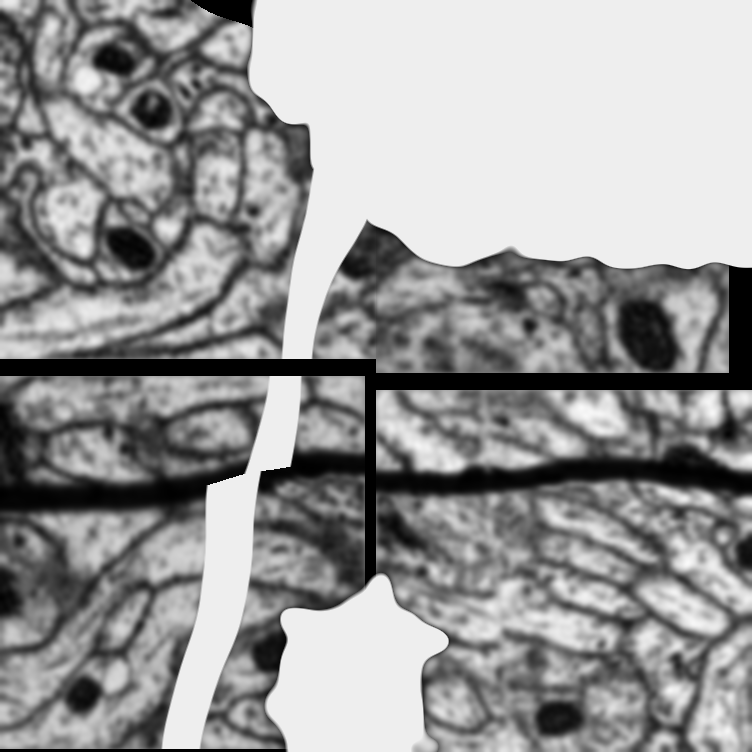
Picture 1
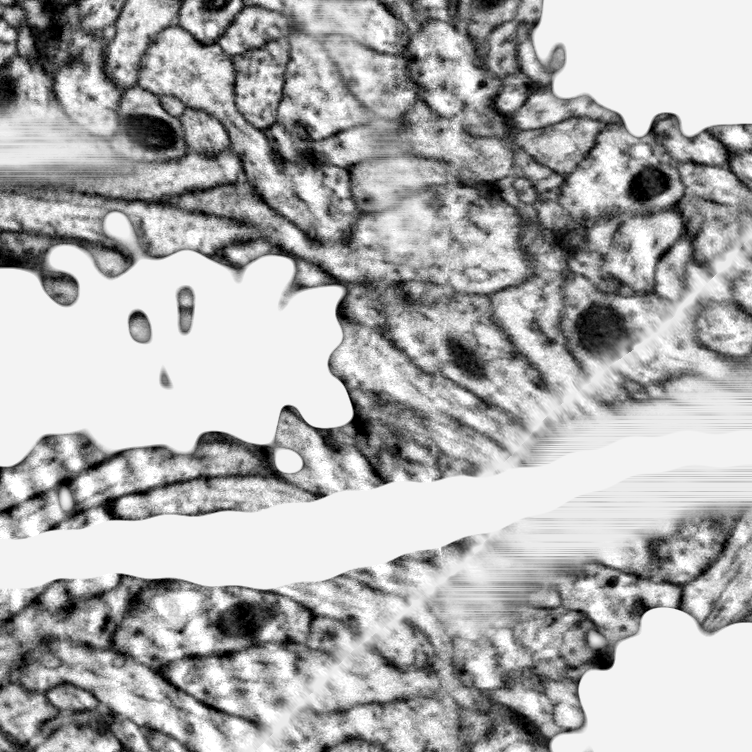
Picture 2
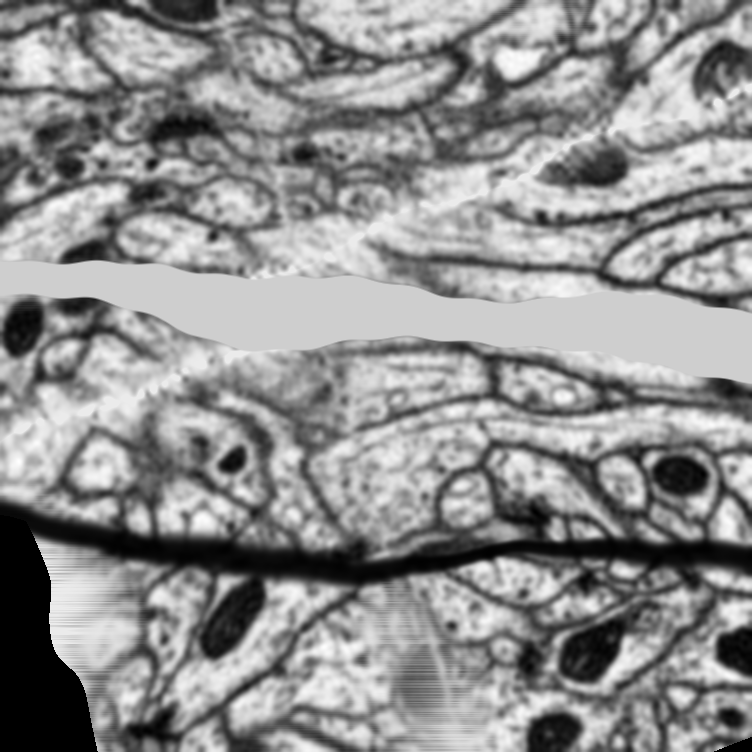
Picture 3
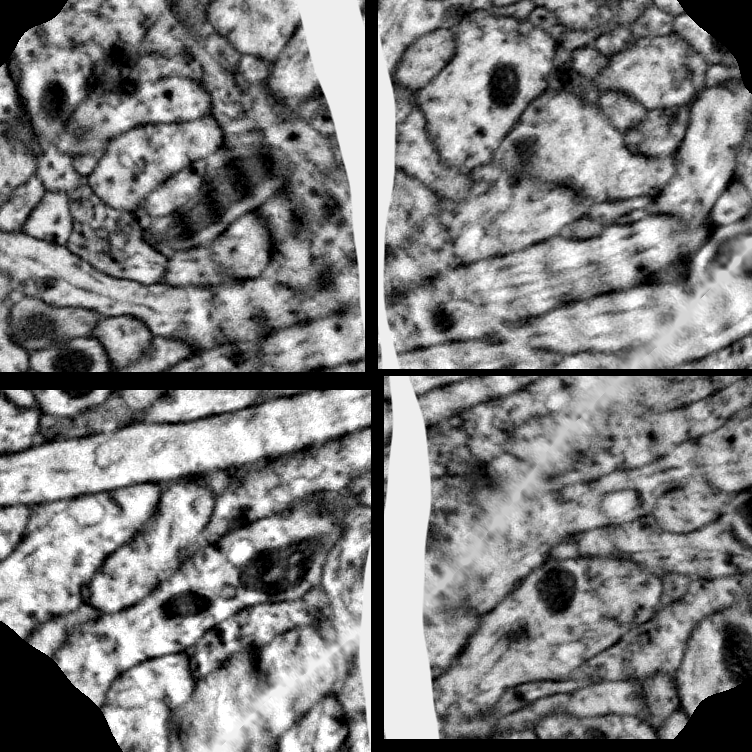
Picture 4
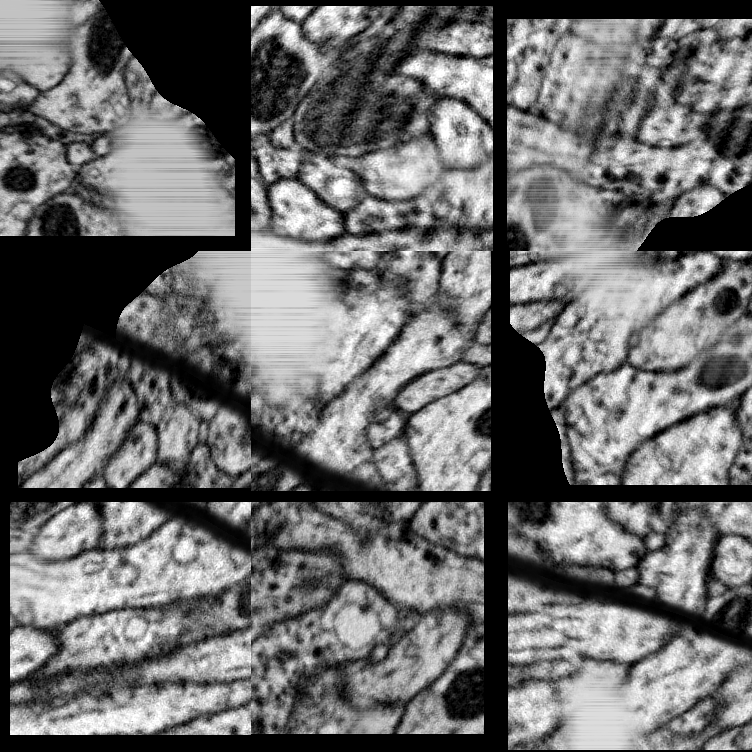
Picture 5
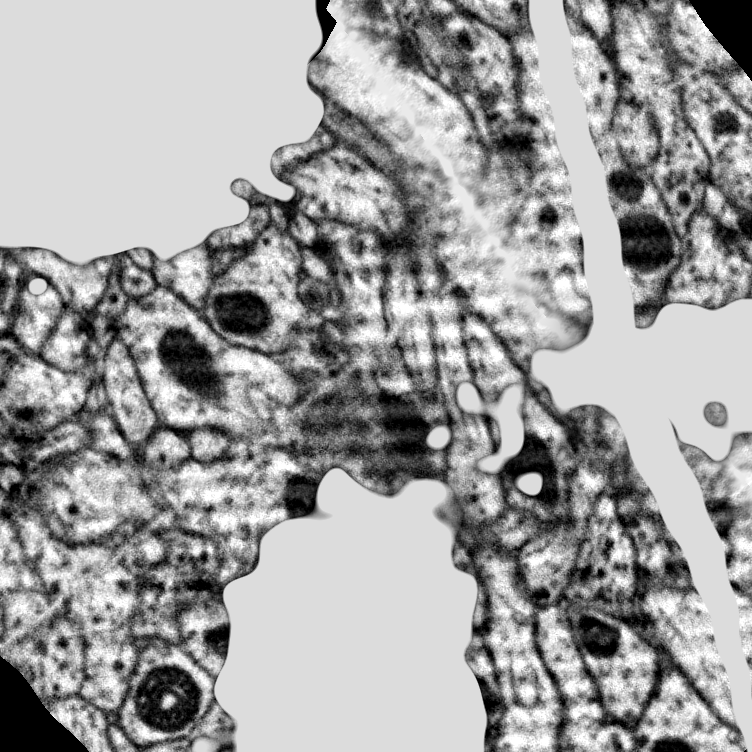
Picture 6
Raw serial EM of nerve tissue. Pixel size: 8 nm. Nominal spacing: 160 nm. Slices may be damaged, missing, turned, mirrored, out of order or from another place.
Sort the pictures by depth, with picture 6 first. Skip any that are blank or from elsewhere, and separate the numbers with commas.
6, 5, 4, 3, 2, 1

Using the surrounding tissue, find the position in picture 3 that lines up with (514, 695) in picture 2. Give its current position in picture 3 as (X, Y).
(157, 42)

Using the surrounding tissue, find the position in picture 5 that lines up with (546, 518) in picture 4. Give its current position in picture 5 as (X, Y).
(533, 113)

